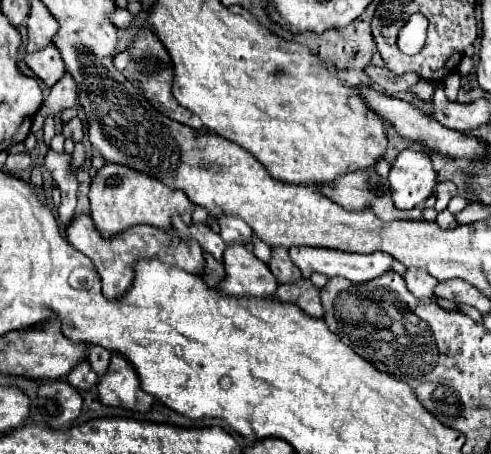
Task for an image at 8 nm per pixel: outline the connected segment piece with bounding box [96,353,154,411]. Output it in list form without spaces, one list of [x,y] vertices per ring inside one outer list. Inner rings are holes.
[[[118,353],[112,355],[108,371],[98,379],[96,395],[102,405],[148,411],[154,397],[140,389],[140,381],[132,365]]]

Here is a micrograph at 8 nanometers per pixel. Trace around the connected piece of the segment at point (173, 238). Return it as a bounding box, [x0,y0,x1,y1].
[66,213,204,299]

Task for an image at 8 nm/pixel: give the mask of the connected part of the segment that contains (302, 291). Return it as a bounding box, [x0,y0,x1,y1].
[276,279,324,317]

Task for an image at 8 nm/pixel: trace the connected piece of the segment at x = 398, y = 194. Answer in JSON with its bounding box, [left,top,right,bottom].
[390,149,436,209]

